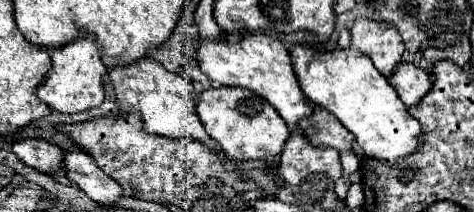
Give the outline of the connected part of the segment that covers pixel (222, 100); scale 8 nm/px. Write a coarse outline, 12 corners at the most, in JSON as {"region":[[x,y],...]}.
{"region":[[208,88],[198,116],[234,162],[282,152],[290,130],[246,88]]}

